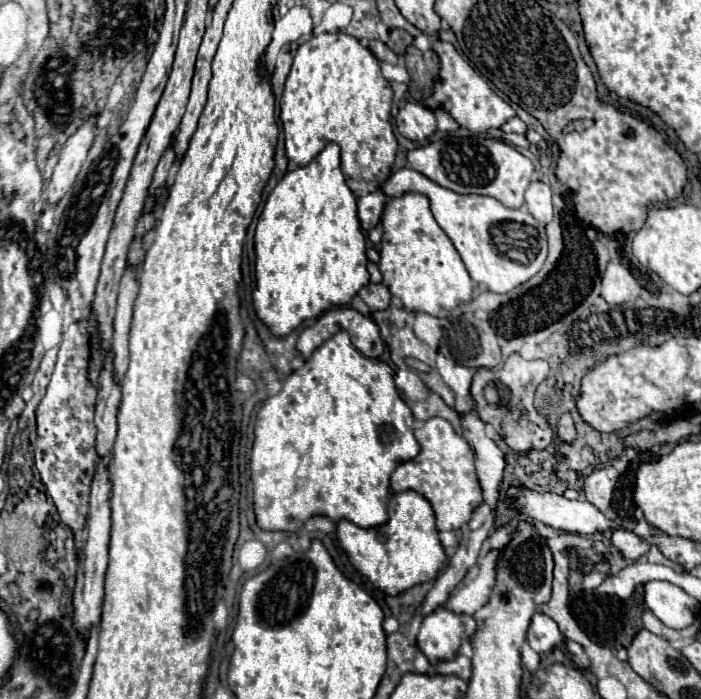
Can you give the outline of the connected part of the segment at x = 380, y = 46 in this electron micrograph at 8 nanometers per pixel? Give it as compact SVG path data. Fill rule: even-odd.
M371 39L369 41L369 49L375 53L375 57L379 61L389 61L389 63L397 63L397 55L379 39Z

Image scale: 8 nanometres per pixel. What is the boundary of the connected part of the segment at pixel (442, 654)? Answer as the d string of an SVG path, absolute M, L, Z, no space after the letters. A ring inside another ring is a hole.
M439 607L423 619L417 635L417 647L433 663L453 659L459 645L475 633L475 627L477 623L471 615L461 615L447 607Z

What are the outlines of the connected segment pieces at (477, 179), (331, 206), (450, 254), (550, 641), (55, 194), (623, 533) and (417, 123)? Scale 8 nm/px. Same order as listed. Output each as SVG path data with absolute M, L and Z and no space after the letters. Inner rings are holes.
M449 135L407 153L409 167L427 179L461 195L489 195L511 209L523 205L523 193L531 183L533 163L505 141L483 135Z
M327 143L327 147L309 165L285 173L285 177L275 185L257 223L255 253L257 289L253 293L253 307L257 317L271 329L273 335L287 335L305 319L319 317L331 307L349 305L359 289L369 283L369 259L365 255L365 235L357 217L357 197L349 189L341 171L337 143Z
M405 193L403 197L391 199L385 205L381 225L383 225L383 239L381 239L381 261L379 271L383 275L383 285L401 299L403 307L407 311L425 311L433 317L449 317L451 309L455 309L459 303L467 303L473 295L473 279L469 277L457 249L453 247L451 239L445 235L445 231L437 225L431 207L429 207L427 195L421 193Z
M535 611L535 617L531 619L527 631L527 641L537 653L547 653L563 641L563 635L559 633L559 627L551 617Z
M91 115L61 147L59 161L47 185L49 203L57 203L73 187L75 177L95 141L95 129L97 129L97 115Z
M615 529L611 541L627 561L637 561L637 559L645 557L651 547L647 541L643 541L639 535L635 535L633 531L627 531L627 529Z
M409 101L395 119L397 129L403 137L423 143L437 131L437 121L431 109L427 109L423 103Z

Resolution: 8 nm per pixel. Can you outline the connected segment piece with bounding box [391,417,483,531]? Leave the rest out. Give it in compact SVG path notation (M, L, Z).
M433 417L421 429L417 429L415 439L421 445L421 451L415 459L399 465L391 473L391 489L395 493L407 489L421 493L433 505L439 531L461 529L461 525L465 525L471 519L473 507L477 507L483 499L475 475L473 449L461 435L455 433L451 423L441 417Z

